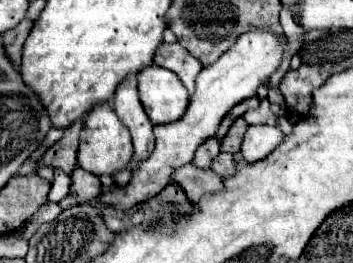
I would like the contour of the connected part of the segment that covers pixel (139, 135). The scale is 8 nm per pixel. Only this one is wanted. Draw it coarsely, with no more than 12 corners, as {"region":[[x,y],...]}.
{"region":[[136,78],[116,90],[114,110],[130,130],[134,156],[114,176],[126,186],[154,150],[154,126],[138,100]]}

